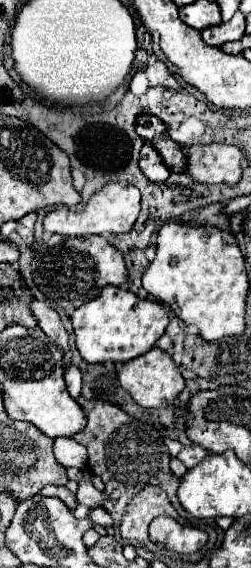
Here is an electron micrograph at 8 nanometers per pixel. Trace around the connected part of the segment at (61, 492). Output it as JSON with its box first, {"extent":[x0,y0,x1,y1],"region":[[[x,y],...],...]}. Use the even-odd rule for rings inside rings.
{"extent":[40,486,76,510],"region":[[[44,486],[44,490],[40,490],[42,496],[52,496],[52,498],[60,498],[70,510],[76,508],[76,498],[74,494],[66,488],[66,486]]]}

